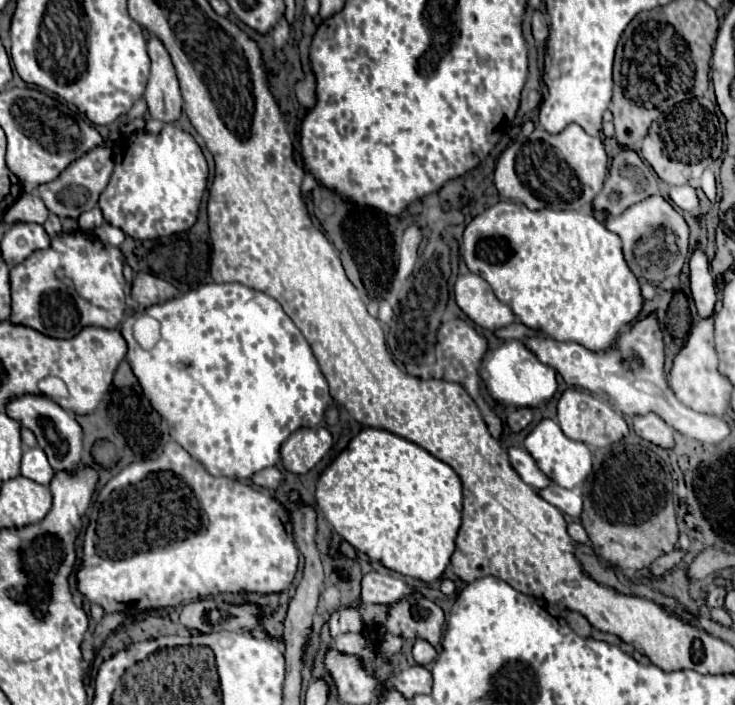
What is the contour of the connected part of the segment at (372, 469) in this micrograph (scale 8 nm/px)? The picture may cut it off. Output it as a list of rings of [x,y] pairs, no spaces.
[[[367,427],[357,433],[347,449],[341,451],[337,459],[321,473],[315,495],[325,519],[359,553],[405,577],[433,583],[435,579],[443,577],[455,551],[463,511],[461,489],[463,483],[459,475],[447,463],[435,459],[425,449],[403,437]]]

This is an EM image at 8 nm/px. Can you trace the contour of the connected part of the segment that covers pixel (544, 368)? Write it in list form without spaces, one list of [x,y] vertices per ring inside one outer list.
[[[505,341],[495,351],[491,351],[485,359],[485,383],[491,393],[491,397],[505,407],[529,407],[537,409],[539,405],[549,403],[547,399],[553,399],[557,391],[557,379],[555,369],[549,365],[543,365],[521,341]]]

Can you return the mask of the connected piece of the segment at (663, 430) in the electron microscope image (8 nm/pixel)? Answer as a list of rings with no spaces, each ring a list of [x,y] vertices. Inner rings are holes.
[[[657,413],[635,415],[633,417],[633,429],[639,437],[643,437],[655,445],[661,445],[661,447],[673,445],[673,429]]]

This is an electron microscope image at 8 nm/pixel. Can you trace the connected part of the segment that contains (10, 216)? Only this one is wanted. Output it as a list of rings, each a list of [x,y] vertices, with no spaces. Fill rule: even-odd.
[[[23,193],[5,213],[3,223],[39,223],[43,225],[47,221],[47,207],[43,205],[41,197],[31,195],[31,193]]]

